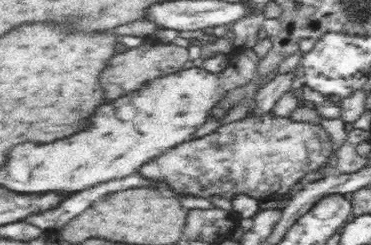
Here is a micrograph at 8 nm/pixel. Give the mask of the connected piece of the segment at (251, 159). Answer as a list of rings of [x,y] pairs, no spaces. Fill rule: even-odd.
[[[270,112],[266,113],[263,117],[244,117],[242,120],[221,125],[217,128],[217,130],[210,134],[181,143],[179,146],[166,151],[164,155],[160,155],[160,157],[153,159],[152,163],[150,163],[150,165],[142,171],[142,175],[152,177],[152,179],[170,180],[170,184],[174,186],[174,190],[188,192],[205,198],[218,194],[229,199],[232,194],[244,192],[257,197],[260,201],[263,201],[270,198],[282,198],[286,195],[286,193],[290,193],[290,191],[292,191],[292,187],[294,187],[294,185],[298,185],[298,183],[303,183],[303,185],[308,184],[309,182],[306,181],[306,179],[308,179],[310,175],[320,175],[320,177],[322,177],[322,175],[328,176],[329,174],[326,173],[326,169],[330,169],[330,165],[332,165],[332,161],[336,159],[336,155],[338,155],[338,153],[336,153],[336,145],[334,145],[332,135],[330,135],[330,133],[326,133],[326,129],[323,129],[320,124],[312,123],[312,121],[293,121],[287,117],[278,117],[274,112]]]

